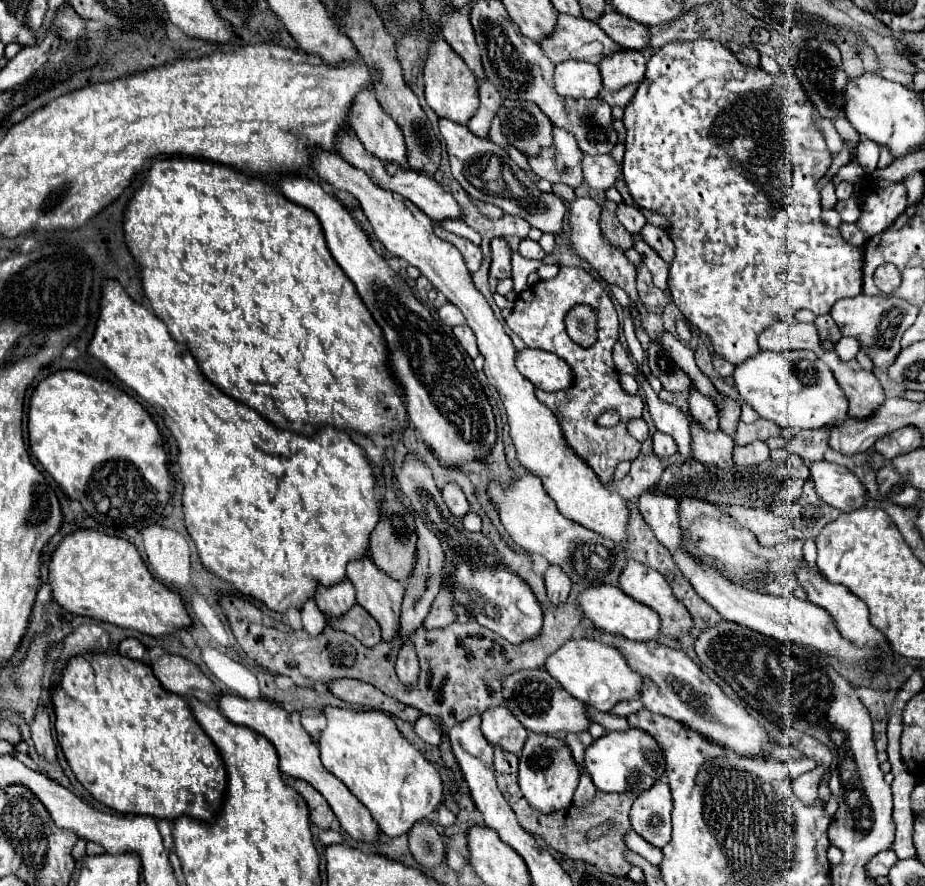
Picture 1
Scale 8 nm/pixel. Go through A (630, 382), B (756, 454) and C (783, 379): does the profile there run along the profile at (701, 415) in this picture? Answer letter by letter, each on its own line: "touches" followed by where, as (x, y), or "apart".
A: apart
B: apart
C: apart

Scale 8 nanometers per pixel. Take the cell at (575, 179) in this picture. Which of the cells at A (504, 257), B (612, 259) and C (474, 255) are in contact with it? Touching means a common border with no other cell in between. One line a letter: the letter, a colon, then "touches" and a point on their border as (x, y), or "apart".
A: apart
B: touches (564, 183)
C: apart

